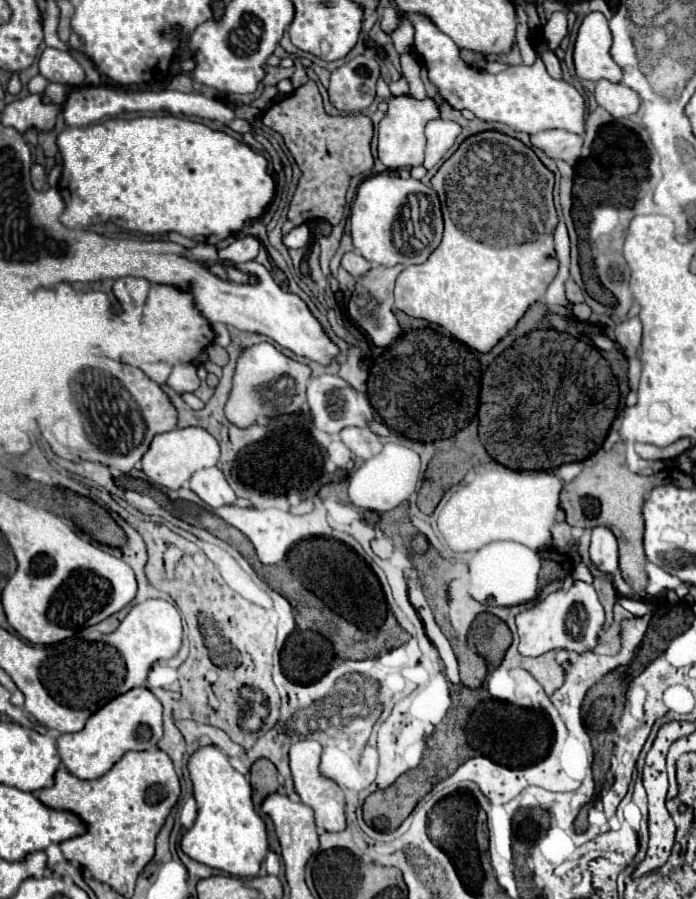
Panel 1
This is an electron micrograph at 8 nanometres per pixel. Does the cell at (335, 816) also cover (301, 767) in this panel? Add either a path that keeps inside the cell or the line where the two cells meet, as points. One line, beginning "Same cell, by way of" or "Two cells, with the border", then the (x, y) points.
Same cell, by way of (307, 782)

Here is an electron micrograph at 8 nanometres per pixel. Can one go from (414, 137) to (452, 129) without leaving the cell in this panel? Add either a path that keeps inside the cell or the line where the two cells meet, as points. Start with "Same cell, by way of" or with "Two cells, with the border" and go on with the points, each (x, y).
Two cells, with the border (422, 165), (424, 163), (424, 154), (426, 151), (427, 144), (427, 138), (425, 135), (427, 123), (429, 121), (437, 120), (440, 118)

